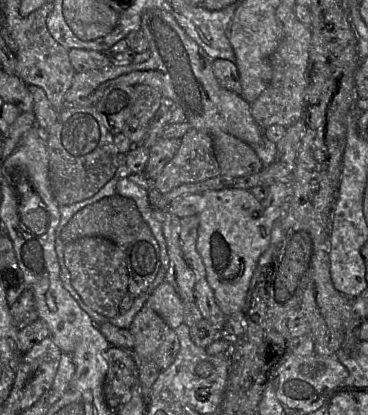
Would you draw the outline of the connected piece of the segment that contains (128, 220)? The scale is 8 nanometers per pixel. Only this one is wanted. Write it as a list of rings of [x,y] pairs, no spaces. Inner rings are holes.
[[[115,194],[102,198],[75,213],[62,229],[60,237],[64,245],[82,237],[102,237],[121,248],[125,248],[132,241],[133,235],[142,222],[144,221],[135,201]]]

